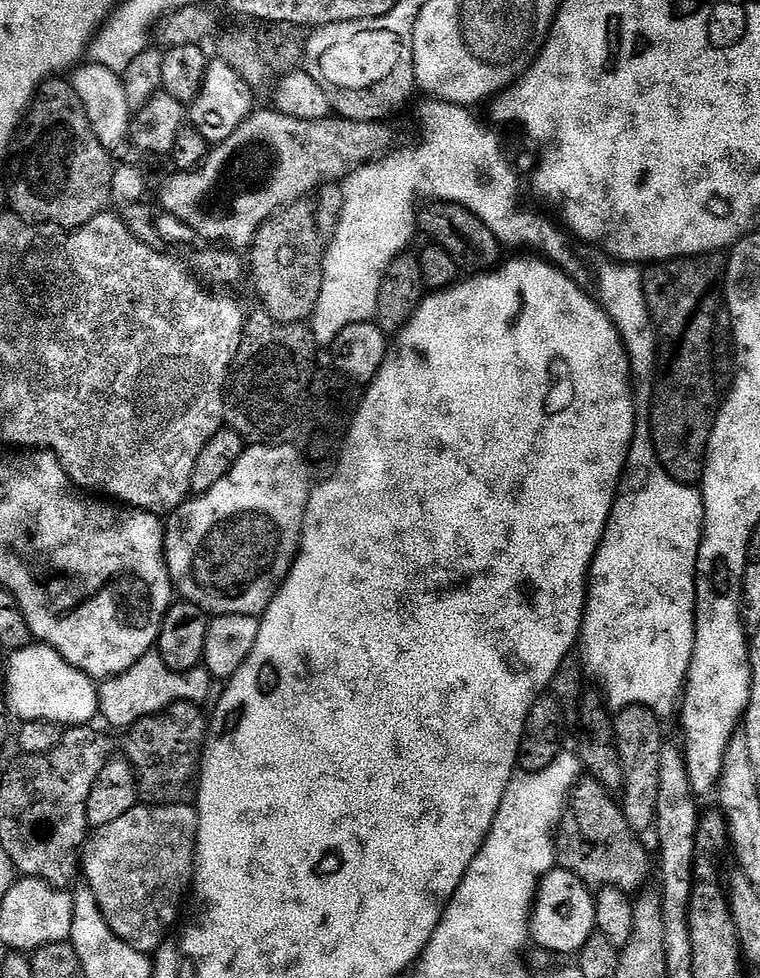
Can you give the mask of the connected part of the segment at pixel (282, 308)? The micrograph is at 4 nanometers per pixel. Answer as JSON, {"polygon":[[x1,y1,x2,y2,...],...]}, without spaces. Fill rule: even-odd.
{"polygon":[[298,203,264,221,250,247,250,280,252,276,261,309,278,324,296,326,307,321,315,313,320,294,322,248,312,241,316,220,306,205]]}

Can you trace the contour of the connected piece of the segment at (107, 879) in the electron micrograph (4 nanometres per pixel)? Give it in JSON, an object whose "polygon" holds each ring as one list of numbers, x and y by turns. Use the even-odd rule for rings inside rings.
{"polygon":[[164,804,161,808,143,808,137,806,132,808,126,814,122,814,122,818,118,818,114,822,110,822,106,827,99,829,95,833,96,837,87,841,86,847,83,849,84,856,84,876,88,879,88,884,92,887,91,895,100,903,100,909,115,937,119,938,127,947,135,948,137,952,152,954,161,947,164,935,168,932,168,927,176,920,176,907,180,904,180,895,184,892,184,883,189,883,190,877,194,872,194,841,196,838,196,809,184,804]]}

